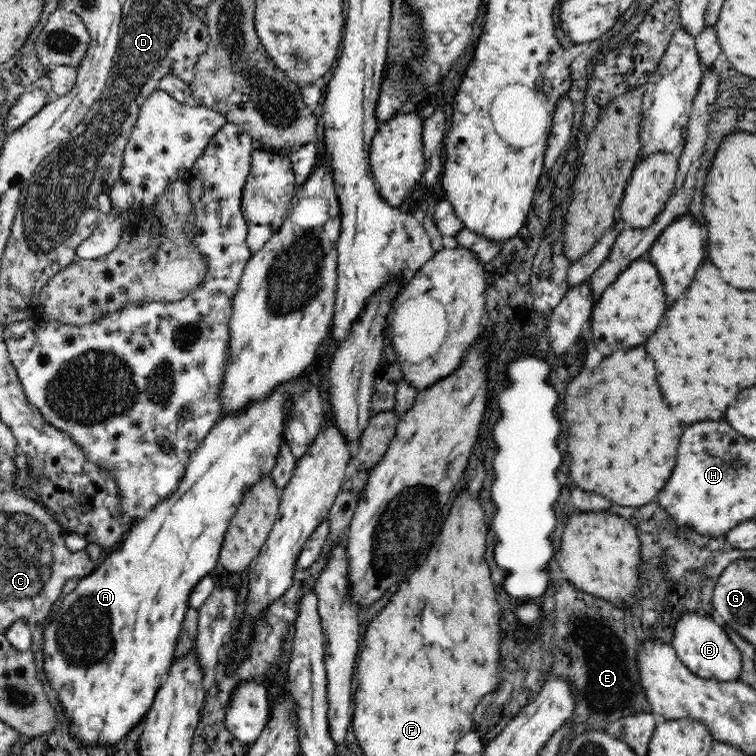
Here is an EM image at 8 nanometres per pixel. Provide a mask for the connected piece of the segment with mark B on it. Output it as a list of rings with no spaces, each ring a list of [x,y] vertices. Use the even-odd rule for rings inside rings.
[[[686,614],[682,620],[678,620],[674,628],[673,638],[670,642],[675,648],[678,658],[690,669],[690,672],[697,674],[700,678],[715,679],[720,682],[732,682],[739,680],[742,672],[740,652],[730,641],[722,625],[714,622],[708,614]]]

